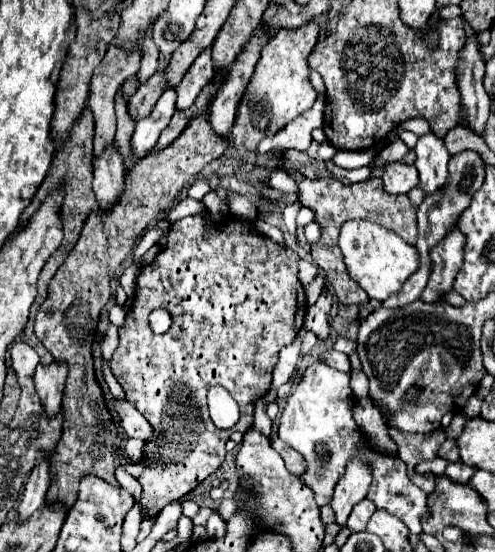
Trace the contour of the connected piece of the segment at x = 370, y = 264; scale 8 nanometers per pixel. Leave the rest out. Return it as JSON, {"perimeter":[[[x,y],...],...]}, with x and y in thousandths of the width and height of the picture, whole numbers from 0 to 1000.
{"perimeter":[[[737,399],[697,402],[689,413],[685,446],[697,464],[705,500],[745,533],[745,540],[766,543],[766,547],[802,533],[810,518],[822,511],[822,504],[838,496],[842,482],[851,478],[851,464],[842,460],[838,446],[822,442],[798,420],[770,413],[754,402],[737,402]]]}

